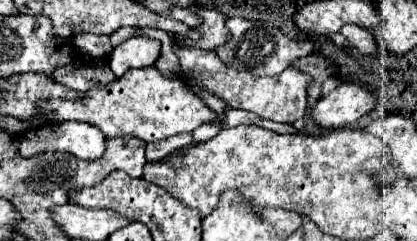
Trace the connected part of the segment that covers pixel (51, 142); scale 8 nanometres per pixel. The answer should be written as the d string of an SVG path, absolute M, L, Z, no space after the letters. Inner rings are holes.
M76 120L38 126L36 130L24 132L18 140L18 154L24 158L36 156L36 154L46 154L46 152L50 152L50 154L68 152L80 160L96 160L104 154L104 150L106 150L106 136L96 126L90 126L86 122L76 122Z

